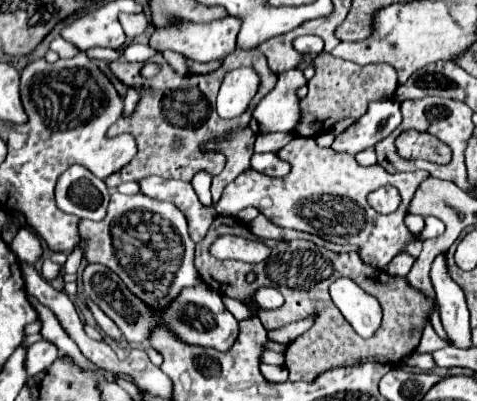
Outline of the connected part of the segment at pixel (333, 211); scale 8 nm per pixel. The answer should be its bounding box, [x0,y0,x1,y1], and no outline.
[215,137,427,269]

